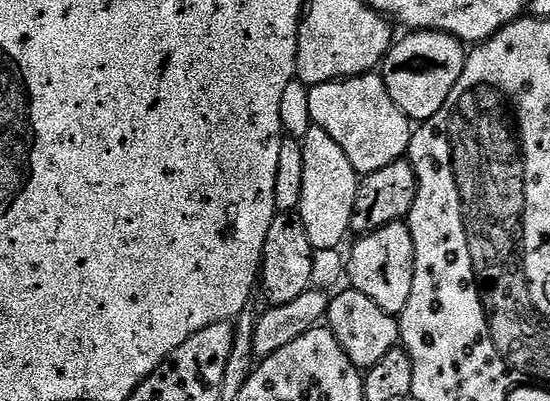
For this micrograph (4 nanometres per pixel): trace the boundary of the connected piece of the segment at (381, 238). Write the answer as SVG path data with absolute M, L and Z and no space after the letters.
M404 222L383 225L379 229L360 236L356 240L353 252L347 255L347 283L350 288L363 297L371 297L379 309L383 309L389 315L400 316L401 311L407 305L407 297L411 297L411 281L413 280L413 238L408 226Z

